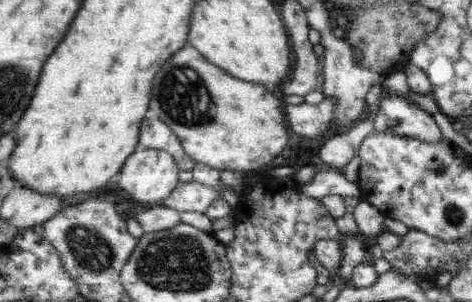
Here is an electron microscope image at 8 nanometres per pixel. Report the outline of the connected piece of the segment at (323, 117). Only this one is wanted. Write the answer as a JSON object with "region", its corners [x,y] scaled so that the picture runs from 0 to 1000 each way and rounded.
{"region":[[[686,321],[669,348],[604,344],[604,374],[617,434],[623,444],[644,450],[655,467],[678,467],[699,454],[706,434],[706,394],[710,371],[710,334]]]}

